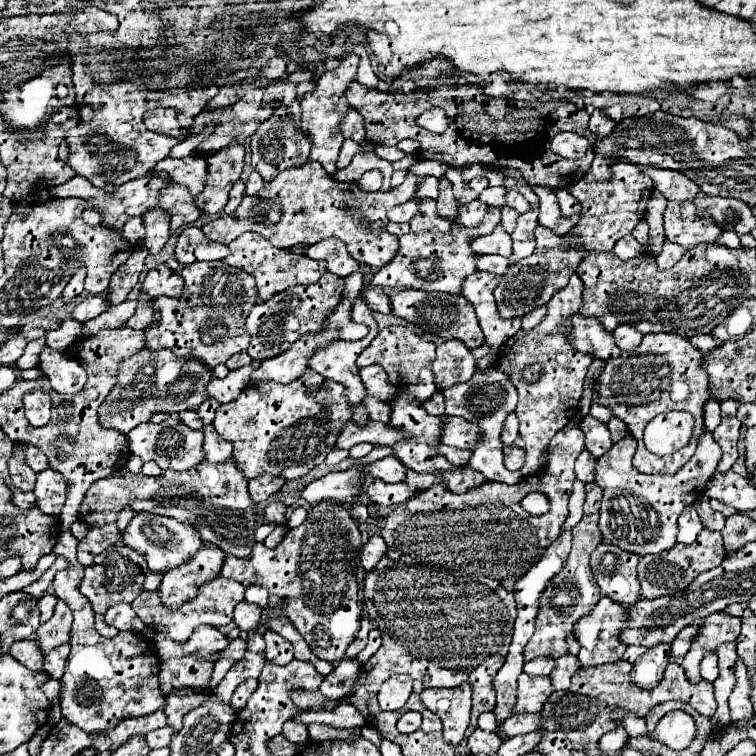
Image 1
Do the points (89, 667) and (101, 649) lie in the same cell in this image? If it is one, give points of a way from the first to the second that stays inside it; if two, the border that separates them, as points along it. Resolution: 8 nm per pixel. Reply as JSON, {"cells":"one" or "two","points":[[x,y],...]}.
{"cells":"one","points":[[96,658]]}

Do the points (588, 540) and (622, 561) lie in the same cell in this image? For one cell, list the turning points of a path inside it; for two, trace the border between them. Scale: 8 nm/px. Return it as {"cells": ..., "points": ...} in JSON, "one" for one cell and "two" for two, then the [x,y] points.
{"cells":"two","points":[[603,541],[592,552],[590,560],[594,578],[603,596]]}

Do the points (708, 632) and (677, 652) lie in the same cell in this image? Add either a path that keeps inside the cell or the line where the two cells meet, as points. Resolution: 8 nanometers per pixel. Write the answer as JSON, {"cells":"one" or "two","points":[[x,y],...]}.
{"cells":"two","points":[[680,661],[688,653],[688,650],[691,646],[691,639],[693,638],[693,635],[697,633],[697,629],[699,628],[700,622]]}

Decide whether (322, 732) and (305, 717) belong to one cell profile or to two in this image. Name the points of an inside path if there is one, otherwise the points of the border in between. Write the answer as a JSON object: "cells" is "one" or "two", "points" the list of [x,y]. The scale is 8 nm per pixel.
{"cells":"two","points":[[307,725],[310,725],[312,723],[318,723],[326,724],[328,726],[338,728],[340,730],[361,729]]}

